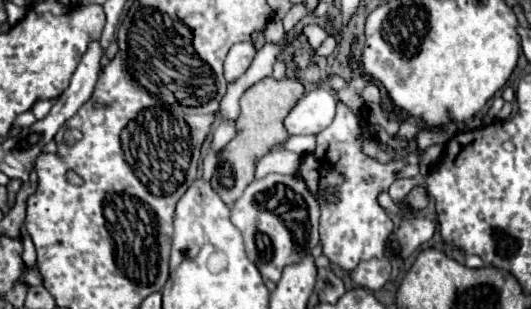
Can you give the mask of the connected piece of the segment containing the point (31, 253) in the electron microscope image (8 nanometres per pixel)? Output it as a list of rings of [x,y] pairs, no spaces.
[[[26,233],[23,234],[23,252],[22,259],[28,268],[32,268],[36,263],[36,251],[30,236]]]

